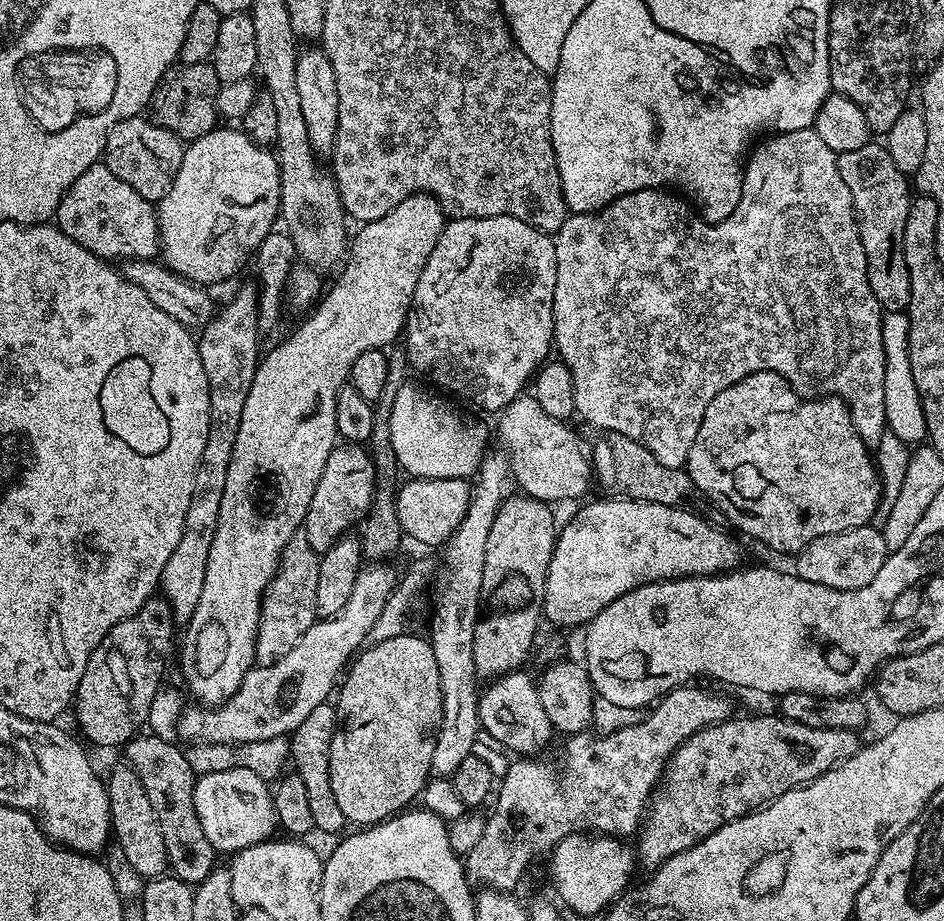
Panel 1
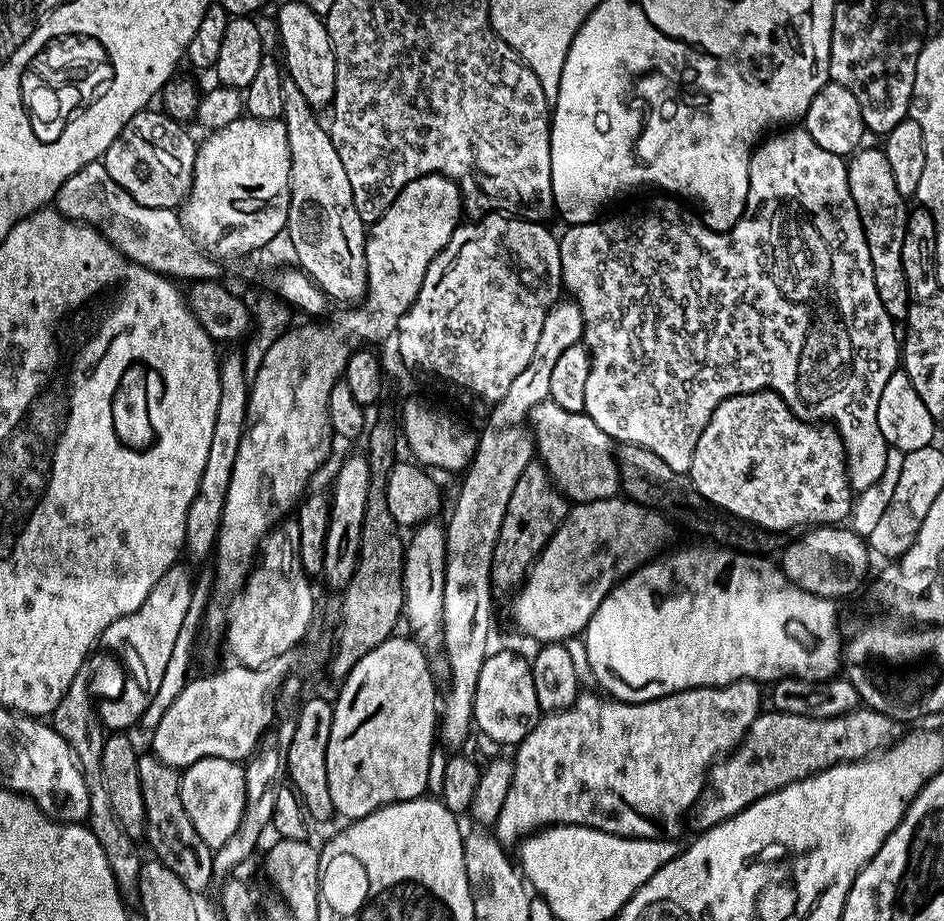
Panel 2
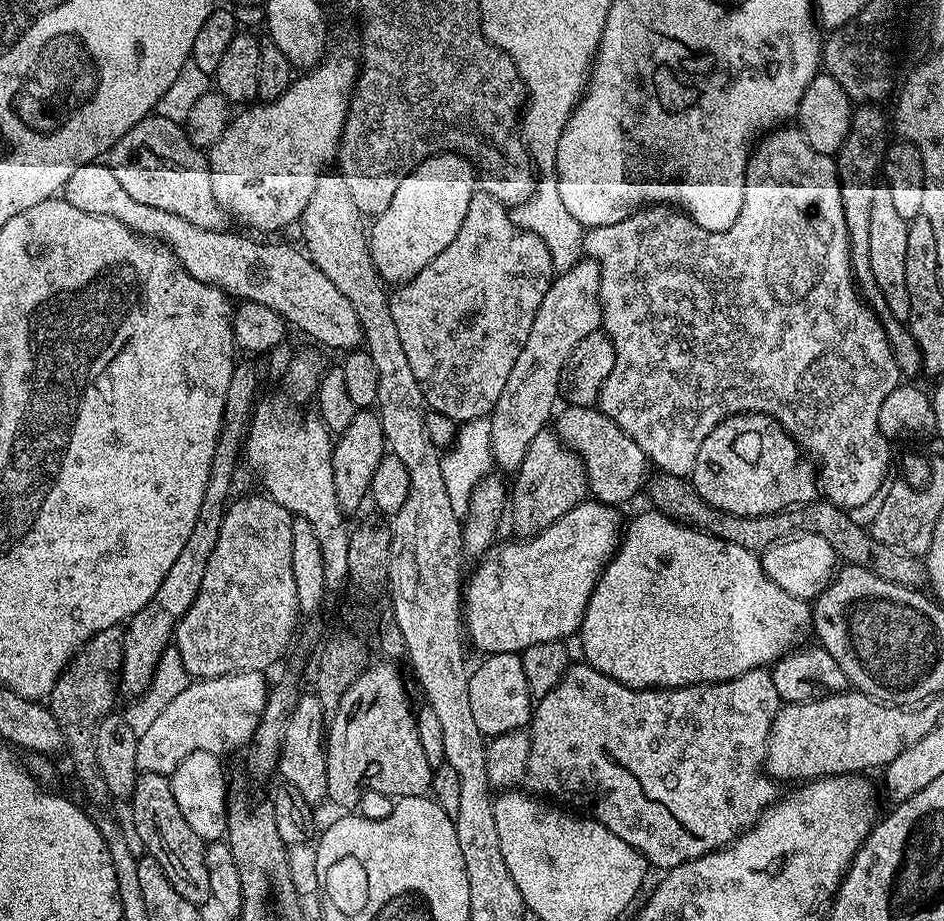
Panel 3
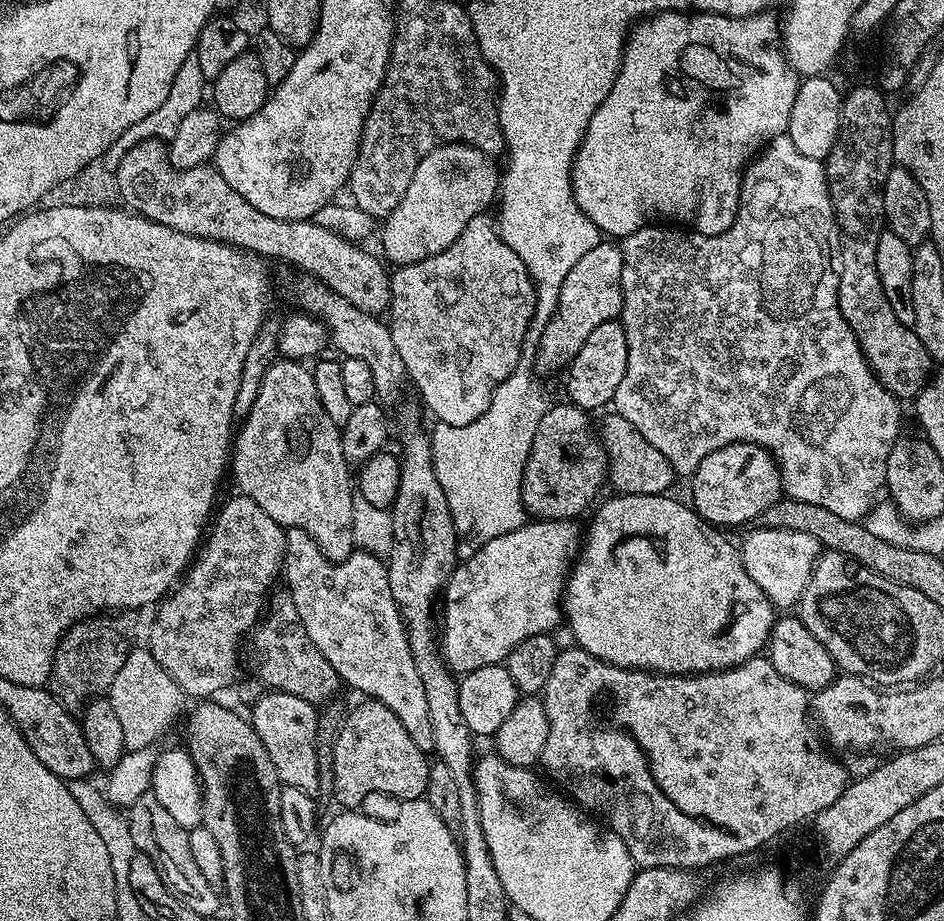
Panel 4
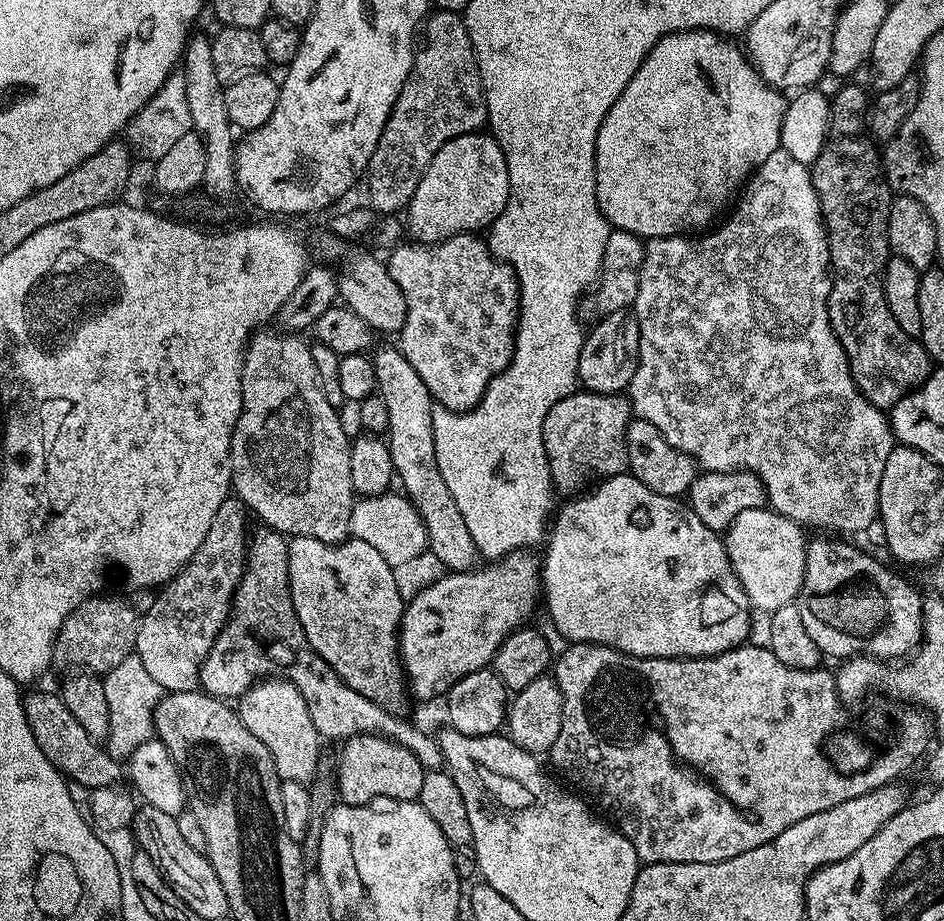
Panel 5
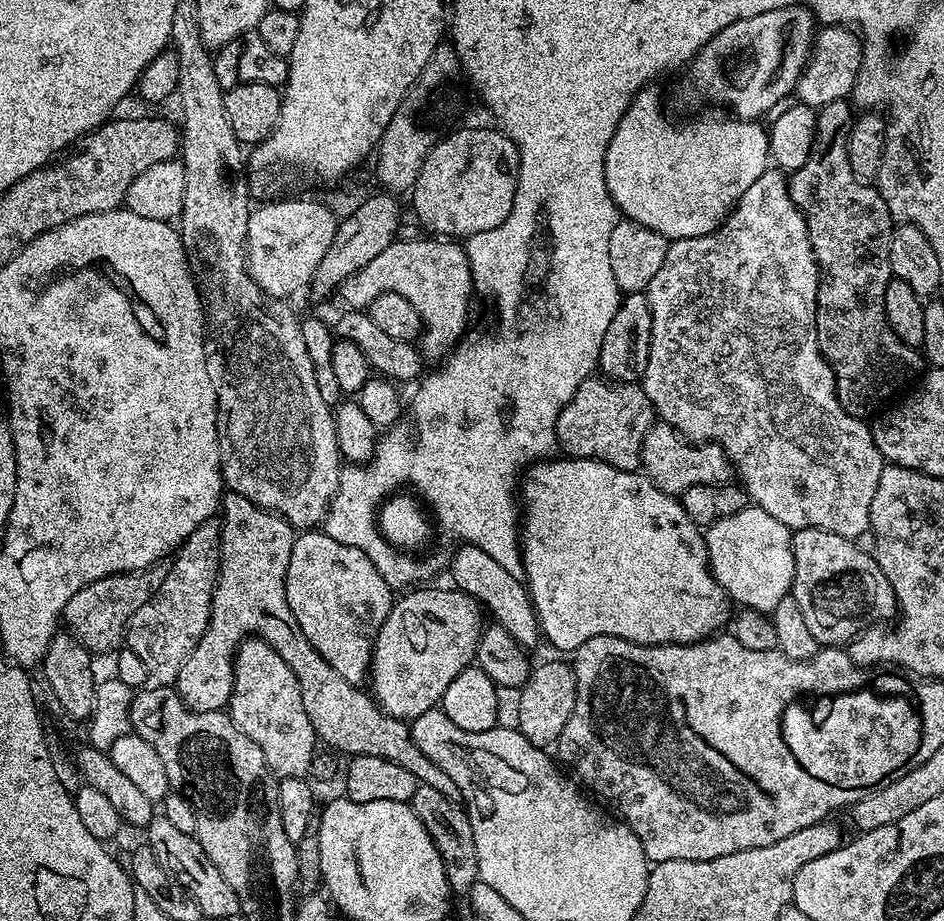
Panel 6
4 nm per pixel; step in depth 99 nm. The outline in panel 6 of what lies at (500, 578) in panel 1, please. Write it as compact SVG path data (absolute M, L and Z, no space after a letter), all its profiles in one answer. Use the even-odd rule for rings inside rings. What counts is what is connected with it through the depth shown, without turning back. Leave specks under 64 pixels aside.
M589 378L578 386L574 398L558 414L556 423L556 443L565 448L567 455L582 460L601 460L618 470L635 472L641 467L640 451L646 434L652 429L654 413L650 398L646 398L643 387L636 382L609 382L607 379Z

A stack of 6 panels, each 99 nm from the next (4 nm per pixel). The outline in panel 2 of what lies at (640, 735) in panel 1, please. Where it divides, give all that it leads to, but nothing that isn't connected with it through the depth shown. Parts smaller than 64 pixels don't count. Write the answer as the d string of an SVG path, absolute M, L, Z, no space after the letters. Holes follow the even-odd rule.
M739 680L728 684L725 688L691 688L651 700L645 704L627 704L625 700L614 700L607 695L599 694L592 690L581 691L576 701L569 708L557 712L541 715L540 721L526 734L520 744L515 745L514 752L514 782L510 782L510 791L506 793L506 803L502 805L502 814L498 814L494 825L496 841L503 846L516 846L526 836L538 832L542 828L550 828L554 824L581 824L590 826L594 830L609 832L615 836L633 836L647 840L659 840L664 837L679 837L680 827L686 824L686 817L696 806L700 791L706 783L706 773L717 760L732 751L743 740L750 726L756 721L762 711L760 705L761 685L755 680Z

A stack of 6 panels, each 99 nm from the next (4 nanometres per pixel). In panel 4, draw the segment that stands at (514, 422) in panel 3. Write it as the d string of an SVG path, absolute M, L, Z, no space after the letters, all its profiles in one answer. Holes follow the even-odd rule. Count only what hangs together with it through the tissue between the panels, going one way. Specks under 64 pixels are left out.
M604 238L598 246L594 246L594 250L589 250L571 268L570 274L566 274L566 282L562 282L562 290L558 294L556 313L538 336L540 345L536 348L537 365L535 364L535 367L541 373L542 371L556 372L559 368L560 371L567 369L574 354L582 350L582 342L590 338L590 334L596 327L602 326L602 322L619 317L624 301L624 295L620 289L623 265L619 243Z

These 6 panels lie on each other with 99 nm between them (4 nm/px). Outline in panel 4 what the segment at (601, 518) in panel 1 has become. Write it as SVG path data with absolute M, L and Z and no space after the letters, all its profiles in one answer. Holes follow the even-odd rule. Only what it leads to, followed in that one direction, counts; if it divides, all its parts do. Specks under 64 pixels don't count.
M533 519L518 526L518 530L510 530L510 534L498 534L498 538L479 545L469 560L457 563L442 593L442 619L438 624L440 653L453 674L504 664L518 642L538 634L552 634L561 626L564 585L582 547L582 528L576 524L579 523L575 519Z

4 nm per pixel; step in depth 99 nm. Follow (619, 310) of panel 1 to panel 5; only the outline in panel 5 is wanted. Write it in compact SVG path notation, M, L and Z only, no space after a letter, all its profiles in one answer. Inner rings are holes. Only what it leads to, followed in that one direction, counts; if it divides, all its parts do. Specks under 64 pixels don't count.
M784 151L770 154L770 158L766 158L766 162L752 173L739 200L735 205L736 213L712 230L717 232L709 231L695 238L684 234L657 236L645 243L634 305L640 335L638 366L634 370L634 378L628 383L626 395L635 419L650 422L650 426L656 427L658 434L662 434L674 450L682 450L682 454L692 457L701 469L709 472L753 472L762 482L767 507L772 511L809 529L833 528L836 534L863 533L864 528L878 519L882 470L886 470L886 458L890 458L892 453L894 437L889 417L857 390L846 354L830 326L828 295L832 289L832 278L828 262L828 232L824 229L809 165L798 162Z

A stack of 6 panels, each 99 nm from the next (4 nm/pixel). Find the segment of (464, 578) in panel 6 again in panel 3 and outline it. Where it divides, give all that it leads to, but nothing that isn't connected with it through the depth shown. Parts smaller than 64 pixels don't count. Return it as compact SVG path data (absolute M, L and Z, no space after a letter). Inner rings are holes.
M104 162L78 166L78 170L74 170L64 184L62 199L77 210L86 210L86 214L116 218L122 222L122 226L134 230L147 240L165 244L183 268L198 278L198 282L213 284L237 301L249 300L270 306L270 310L277 312L291 327L293 324L298 331L317 340L321 349L356 350L361 347L364 330L354 306L350 304L350 298L346 298L346 294L342 294L342 290L338 290L338 286L334 286L334 282L330 282L330 278L326 278L326 274L314 266L307 251L299 247L296 249L292 244L263 244L260 240L239 236L232 230L203 229L167 210L146 206L130 198L118 178L114 178L114 170Z

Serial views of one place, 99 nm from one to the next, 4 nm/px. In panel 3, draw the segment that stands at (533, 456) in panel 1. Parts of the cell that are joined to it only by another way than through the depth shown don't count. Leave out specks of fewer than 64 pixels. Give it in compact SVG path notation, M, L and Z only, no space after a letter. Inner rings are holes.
M561 407L554 420L554 431L564 445L582 458L584 469L588 472L589 493L601 504L624 506L639 492L641 495L650 476L648 456L642 446L638 446L638 442L634 442L634 438L630 438L630 434L626 434L626 430L622 430L622 426L615 424L599 407Z

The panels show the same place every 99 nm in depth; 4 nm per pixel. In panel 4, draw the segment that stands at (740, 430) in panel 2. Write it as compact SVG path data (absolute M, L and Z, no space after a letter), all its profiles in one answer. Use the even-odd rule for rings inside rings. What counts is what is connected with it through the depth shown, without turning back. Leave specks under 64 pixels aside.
M727 444L714 454L706 454L698 466L696 473L690 477L692 484L691 507L709 524L725 526L724 524L744 524L747 520L755 521L766 510L766 506L774 506L782 498L780 487L780 468L776 464L771 451L759 448L757 444Z

